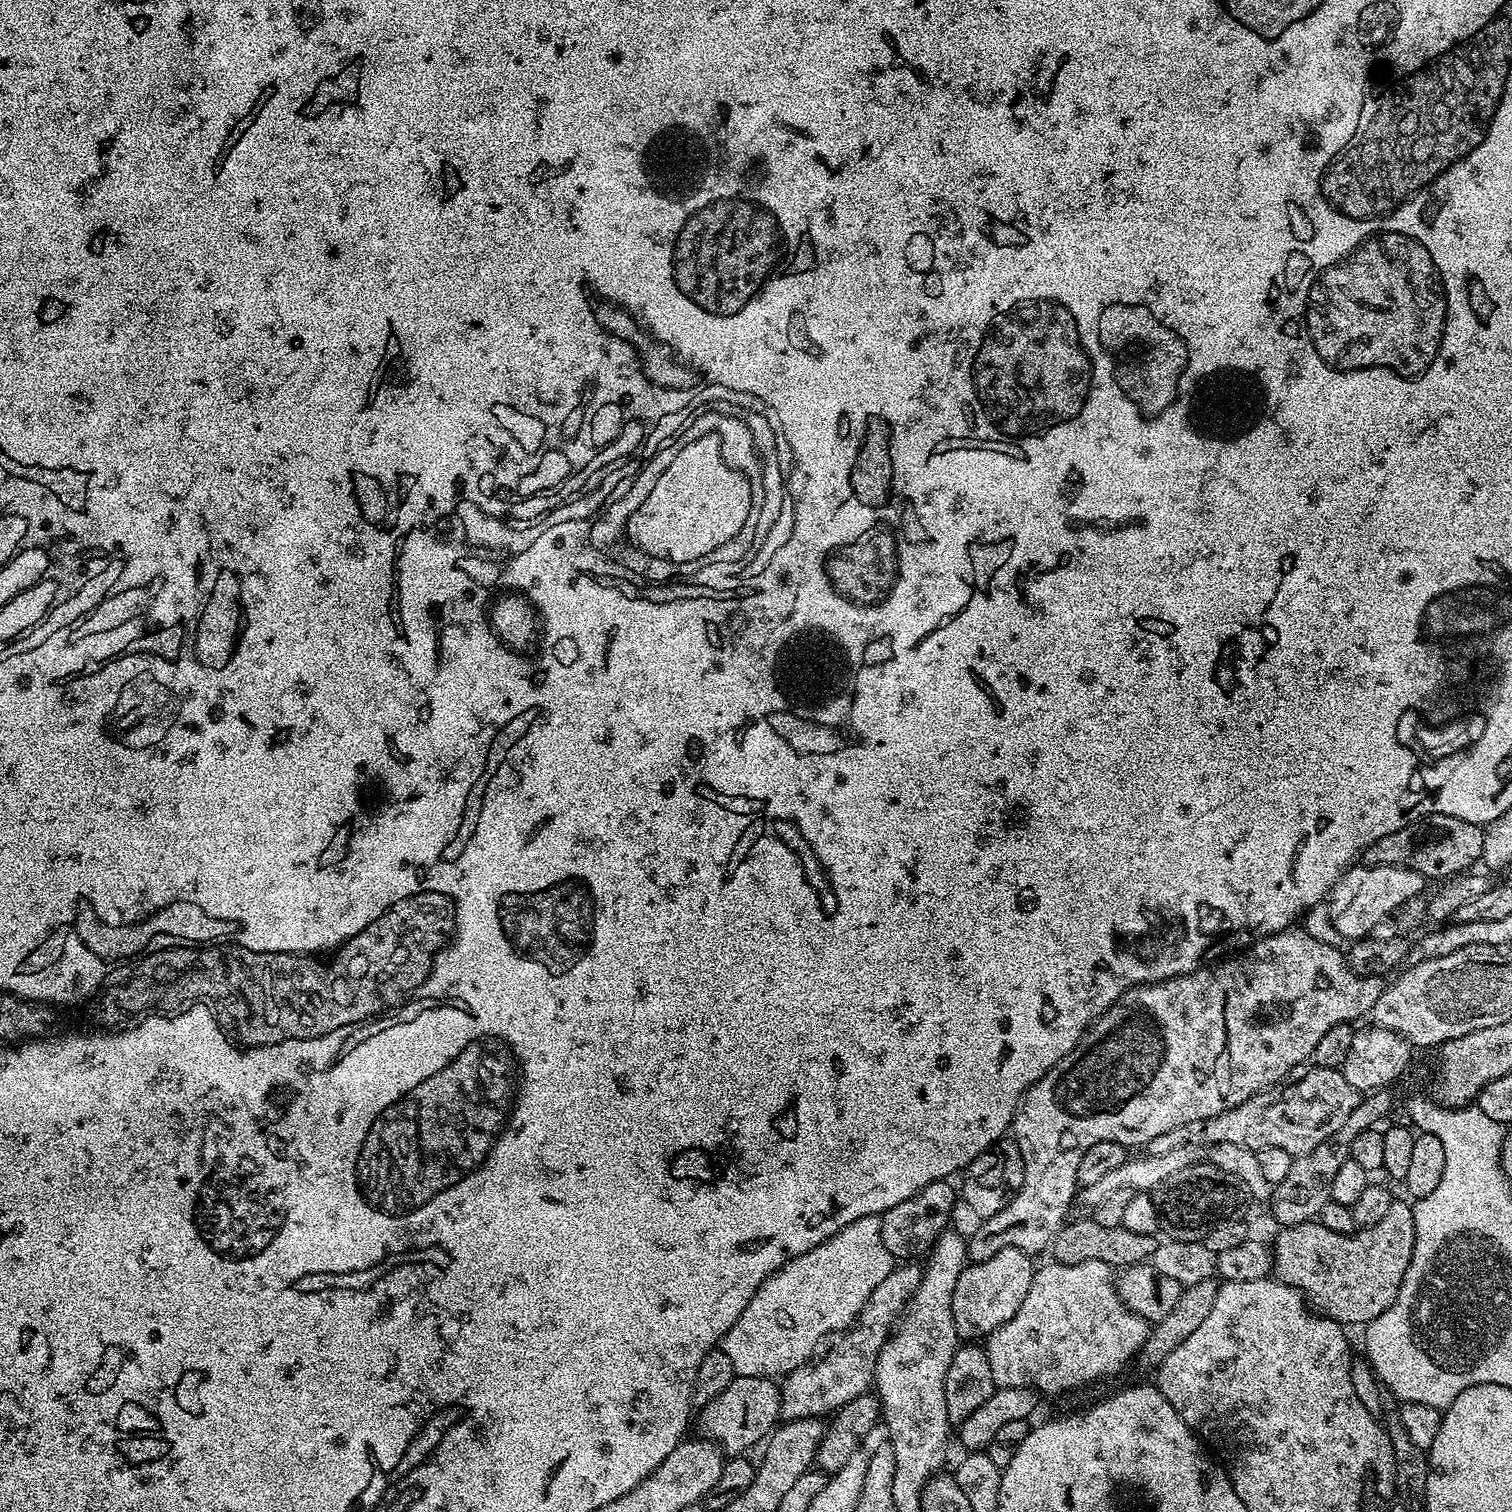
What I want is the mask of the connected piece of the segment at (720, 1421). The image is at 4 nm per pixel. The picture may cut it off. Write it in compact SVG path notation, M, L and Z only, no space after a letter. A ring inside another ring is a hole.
M737 1376L730 1382L730 1386L726 1386L726 1390L722 1390L722 1394L718 1394L718 1398L714 1398L705 1408L699 1409L698 1420L700 1416L700 1432L699 1435L705 1440L711 1440L713 1444L719 1446L729 1457L739 1456L747 1453L747 1448L752 1448L756 1443L767 1441L777 1427L778 1421L781 1419L780 1414L780 1384L775 1379L767 1376Z

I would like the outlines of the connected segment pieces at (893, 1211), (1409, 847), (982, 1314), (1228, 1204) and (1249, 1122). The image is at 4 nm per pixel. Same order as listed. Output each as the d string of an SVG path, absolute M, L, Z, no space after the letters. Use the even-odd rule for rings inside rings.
M948 1180L930 1182L930 1186L922 1186L918 1194L906 1198L906 1202L898 1202L898 1206L890 1206L890 1210L880 1216L882 1242L897 1261L912 1262L931 1252L934 1241L951 1225L948 1223L956 1204L958 1208L958 1192L950 1185Z
M1446 814L1421 816L1402 826L1394 834L1386 834L1386 838L1378 838L1364 853L1362 863L1366 866L1402 866L1410 870L1418 870L1429 881L1443 881L1469 871L1472 863L1479 861L1483 854L1484 828L1474 822L1466 822L1462 818L1454 818Z
M1017 1248L998 1250L992 1258L969 1263L954 1286L954 1326L957 1337L964 1342L976 1342L987 1338L998 1326L1010 1322L1018 1314L1018 1306L1030 1290L1034 1271L1033 1257ZM978 1339L978 1340L976 1340Z
M1197 1162L1170 1174L1170 1178L1155 1189L1154 1199L1171 1239L1203 1241L1214 1226L1241 1215L1240 1211L1248 1204L1247 1191L1244 1181L1234 1174L1226 1174L1226 1170L1218 1170L1218 1166L1207 1162Z
M1305 1062L1290 1070L1277 1084L1271 1084L1228 1112L1214 1118L1188 1122L1186 1126L1174 1126L1174 1130L1166 1130L1166 1134L1150 1138L1146 1152L1149 1156L1161 1156L1185 1146L1234 1142L1234 1146L1246 1146L1253 1150L1279 1146L1295 1158L1326 1142L1326 1138L1330 1138L1330 1134L1334 1134L1334 1130L1338 1130L1350 1114L1354 1114L1361 1099L1361 1093L1346 1082L1341 1069L1318 1068Z

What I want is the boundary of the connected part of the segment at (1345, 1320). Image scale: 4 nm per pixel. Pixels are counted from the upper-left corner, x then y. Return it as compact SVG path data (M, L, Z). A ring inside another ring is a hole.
M1393 1199L1386 1218L1369 1228L1356 1228L1351 1234L1335 1232L1322 1226L1316 1220L1307 1220L1304 1224L1289 1224L1279 1229L1276 1241L1271 1241L1272 1272L1275 1279L1297 1288L1305 1301L1319 1315L1336 1320L1341 1326L1360 1324L1367 1326L1371 1320L1378 1318L1398 1298L1402 1278L1406 1278L1406 1266L1414 1254L1414 1214L1413 1205L1407 1199Z

